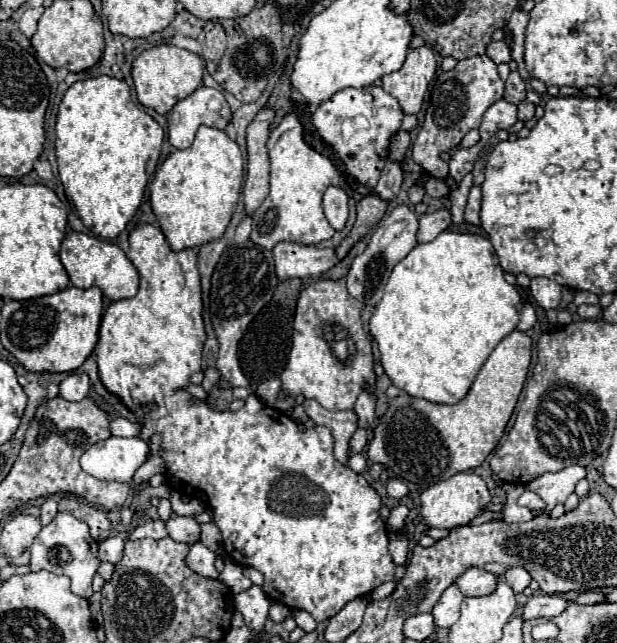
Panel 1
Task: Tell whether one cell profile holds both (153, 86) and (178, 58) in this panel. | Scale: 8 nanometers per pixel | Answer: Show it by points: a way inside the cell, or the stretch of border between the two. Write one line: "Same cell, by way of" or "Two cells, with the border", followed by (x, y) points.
Same cell, by way of (169, 75)

